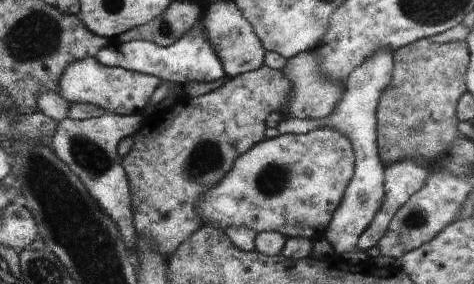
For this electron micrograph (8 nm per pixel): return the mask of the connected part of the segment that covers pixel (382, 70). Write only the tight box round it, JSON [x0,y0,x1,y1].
[277,50,394,257]

